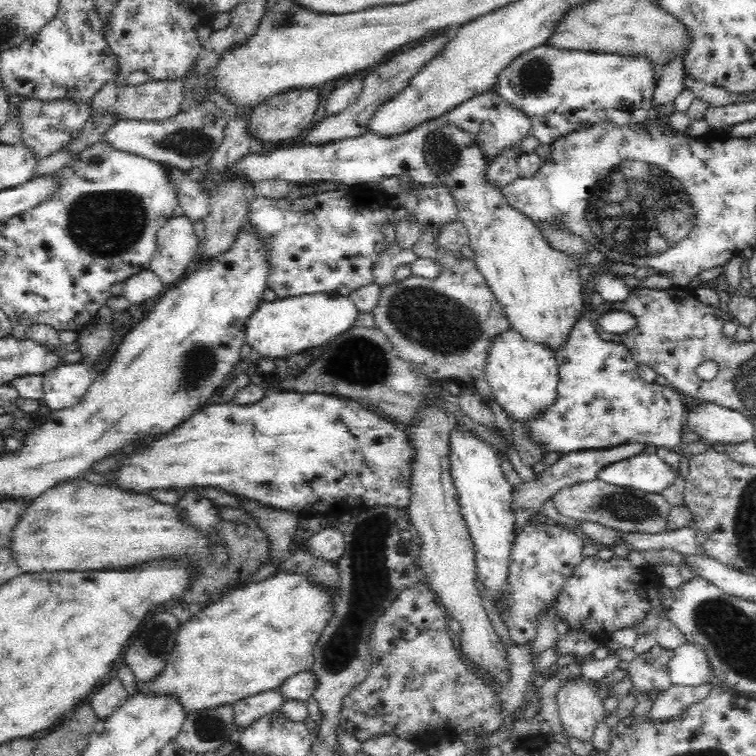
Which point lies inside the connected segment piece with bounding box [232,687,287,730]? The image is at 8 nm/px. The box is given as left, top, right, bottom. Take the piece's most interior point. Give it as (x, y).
(249, 709)

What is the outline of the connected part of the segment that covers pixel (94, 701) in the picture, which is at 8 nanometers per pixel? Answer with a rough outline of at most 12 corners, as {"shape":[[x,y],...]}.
{"shape":[[114,677],[87,702],[99,721],[112,716],[129,694]]}

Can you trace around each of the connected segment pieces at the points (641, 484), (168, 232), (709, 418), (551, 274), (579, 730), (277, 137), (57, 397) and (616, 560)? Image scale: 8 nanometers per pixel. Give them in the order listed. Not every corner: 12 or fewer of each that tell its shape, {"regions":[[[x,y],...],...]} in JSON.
{"regions":[[[657,454],[614,462],[597,478],[658,494],[676,480]],[[186,215],[158,229],[149,269],[163,285],[184,276],[200,239]],[[714,403],[688,412],[688,428],[713,444],[754,438],[749,417]],[[472,133],[425,134],[510,328],[556,352],[587,315],[579,266],[490,180]],[[583,681],[560,687],[564,733],[592,742],[604,703]],[[314,88],[290,89],[255,106],[249,131],[292,144],[313,125]],[[83,362],[43,374],[43,402],[74,406],[95,379]],[[586,557],[556,604],[570,629],[606,634],[643,622],[642,568]]]}

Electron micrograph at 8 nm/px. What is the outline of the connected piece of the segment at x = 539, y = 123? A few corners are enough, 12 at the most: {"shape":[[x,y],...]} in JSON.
{"shape":[[543,45],[492,91],[552,144],[579,125],[643,123],[643,56]]}

